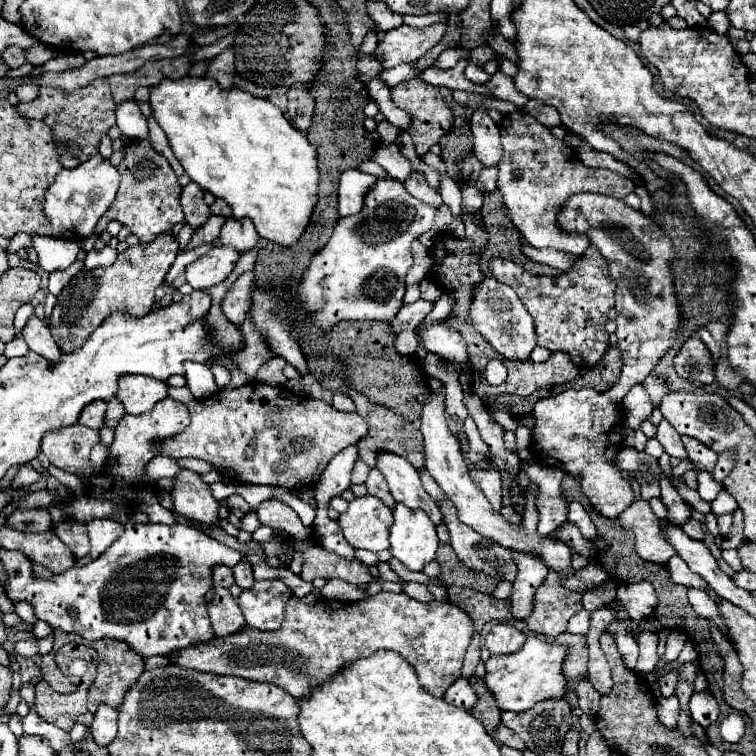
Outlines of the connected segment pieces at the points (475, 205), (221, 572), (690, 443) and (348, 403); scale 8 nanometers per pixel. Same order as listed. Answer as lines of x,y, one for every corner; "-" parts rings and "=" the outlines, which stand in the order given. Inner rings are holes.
468,185
468,187
464,187
464,191
462,191
462,197
464,197
464,203
462,203
462,205
466,205
466,209
478,211
478,209
482,207
484,193
482,193
478,187
474,187
474,185
=
220,565
214,569
214,585
222,585
226,589
230,589
234,585
234,575
232,575
232,569
226,567
226,565
=
686,435
682,437
682,443
684,443
684,449
686,449
686,453
688,453
688,459
690,459
698,469
712,473
716,461
718,461
718,455
716,455
710,447
702,445
698,439
690,439
690,437
686,437
=
342,393
333,395
332,406
339,411
354,411
354,401

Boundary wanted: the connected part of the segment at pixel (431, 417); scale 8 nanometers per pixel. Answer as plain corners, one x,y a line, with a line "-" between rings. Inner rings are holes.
434,393
434,399
424,403
420,431
424,435
424,463
426,463
426,469
434,477
434,481
444,489
446,497
454,503
462,523
470,525
474,531
482,533
488,539
494,539
496,543
500,543
500,545
504,545
508,549
526,551
526,553
538,553
546,561
546,565
550,569
554,569
554,571
564,575
564,585
568,589
572,589
572,591
584,593
590,585
604,583
608,579
608,575
604,573
604,569
596,561
590,561
588,567
584,567
578,573
566,577
566,573
570,573
570,549
564,543
560,543
560,541
552,541
548,537
540,537
538,535
538,507
536,507
536,499
538,499
539,490
535,484
530,482
529,489
525,492
525,505
528,505
528,507
526,507
526,521
524,521
524,525
520,525
520,527
510,525
500,513
492,511
492,507
486,501
486,497
482,497
480,489
470,479
470,469
466,467
466,463
462,459
458,439
448,431
446,417
444,417
444,395
442,393

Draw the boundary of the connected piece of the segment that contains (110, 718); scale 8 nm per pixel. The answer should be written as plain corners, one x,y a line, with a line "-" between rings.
100,705
90,725
90,733
94,741
106,747
116,737
116,731
118,731
118,711
110,705

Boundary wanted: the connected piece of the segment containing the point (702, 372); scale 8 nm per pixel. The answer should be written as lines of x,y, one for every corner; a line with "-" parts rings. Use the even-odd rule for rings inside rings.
696,337
684,341
674,357
674,367
682,379
698,381
704,385
714,383
714,359
708,347

